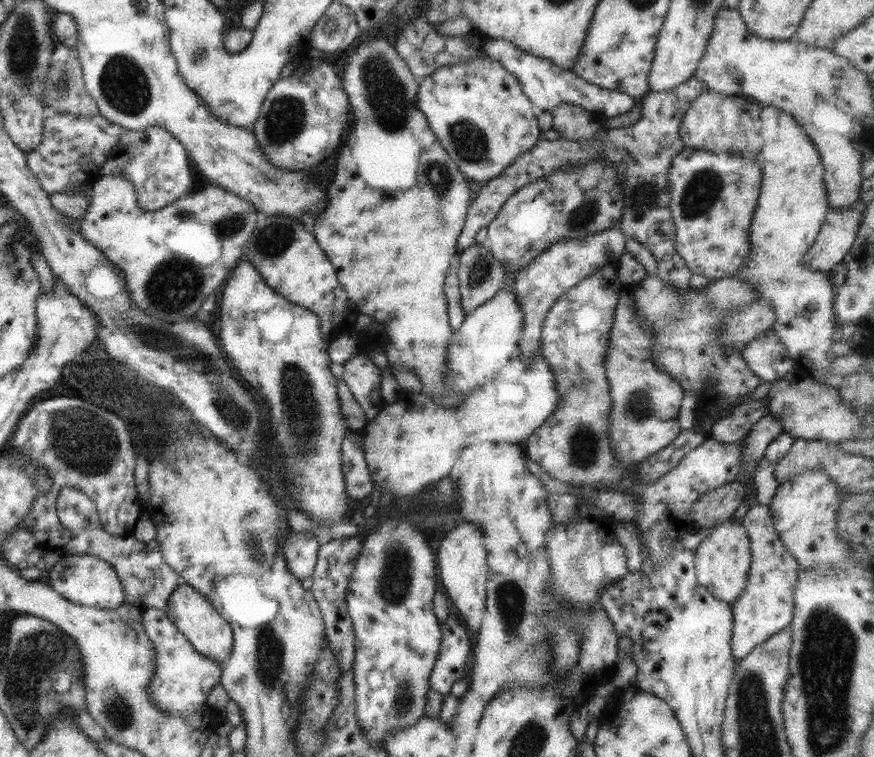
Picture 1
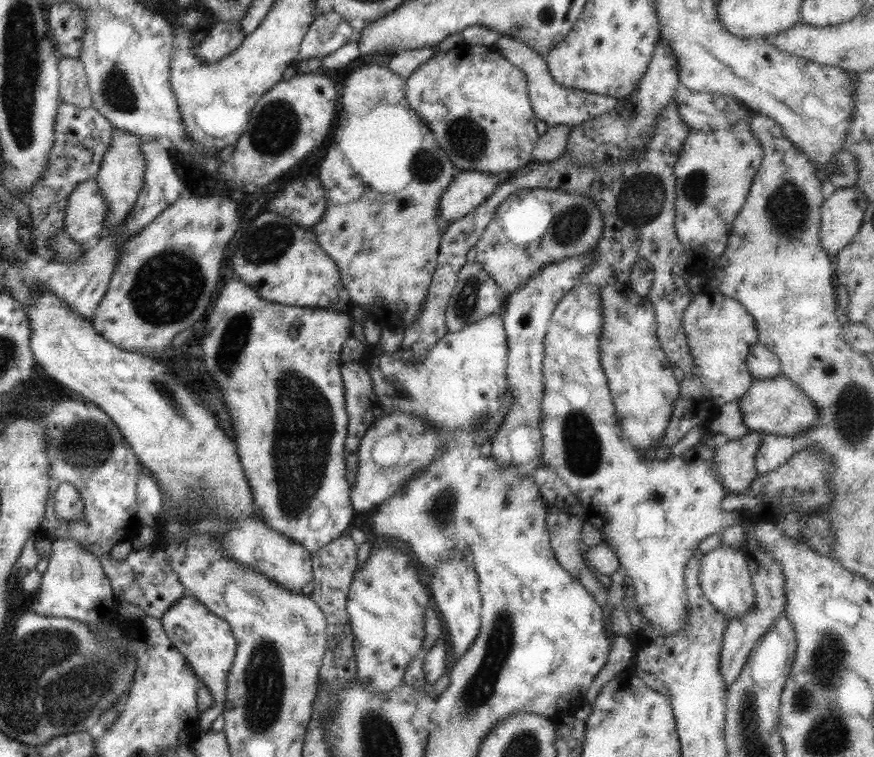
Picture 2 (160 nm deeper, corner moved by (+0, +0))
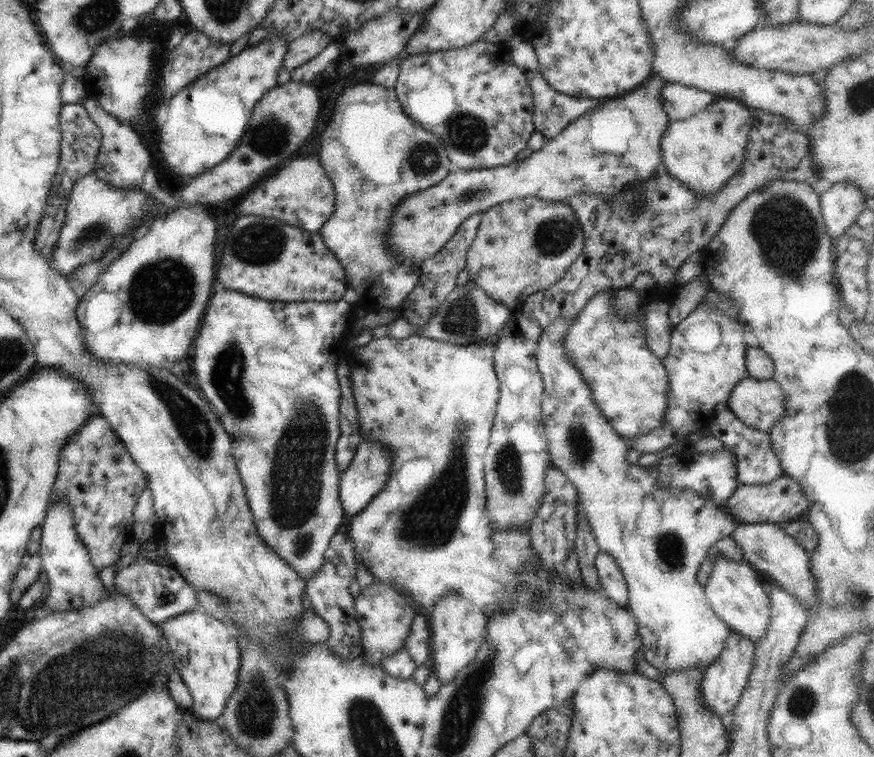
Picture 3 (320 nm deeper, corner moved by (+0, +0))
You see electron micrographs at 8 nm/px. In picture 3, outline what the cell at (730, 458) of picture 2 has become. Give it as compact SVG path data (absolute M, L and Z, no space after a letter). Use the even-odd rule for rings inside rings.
M688 445L680 452L662 457L659 460L659 466L656 467L659 470L661 484L678 489L689 488L702 498L711 498L715 504L720 506L723 506L740 485L737 481L735 456L727 448L702 454L697 451L696 447Z

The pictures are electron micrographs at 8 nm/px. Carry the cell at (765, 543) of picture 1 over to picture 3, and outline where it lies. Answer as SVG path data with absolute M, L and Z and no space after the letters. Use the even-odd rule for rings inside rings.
M731 630L722 654L719 654L710 666L704 668L699 694L701 694L701 700L705 701L705 706L715 716L723 718L726 715L731 715L737 702L741 701L743 690L748 687L750 675L753 672L754 648L756 645L749 638Z

